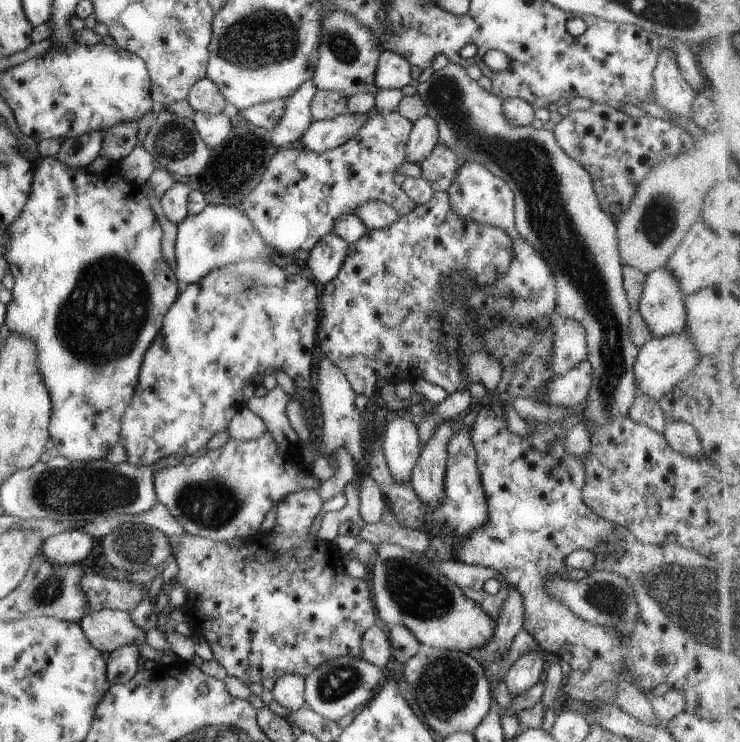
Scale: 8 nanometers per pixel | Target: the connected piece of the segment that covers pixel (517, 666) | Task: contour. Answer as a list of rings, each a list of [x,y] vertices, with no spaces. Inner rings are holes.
[[[538,651],[523,653],[509,669],[503,679],[512,697],[535,686],[544,670],[543,656]]]

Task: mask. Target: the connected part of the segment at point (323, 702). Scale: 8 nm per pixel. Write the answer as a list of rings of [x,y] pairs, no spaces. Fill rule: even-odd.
[[[338,656],[322,662],[305,677],[306,707],[320,714],[322,718],[337,722],[348,712],[364,706],[378,692],[383,681],[382,670],[362,658]]]

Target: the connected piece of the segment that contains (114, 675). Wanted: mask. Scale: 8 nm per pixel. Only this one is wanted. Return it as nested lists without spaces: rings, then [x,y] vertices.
[[[126,644],[110,653],[106,675],[111,684],[123,684],[134,678],[138,672],[140,650],[136,644]]]

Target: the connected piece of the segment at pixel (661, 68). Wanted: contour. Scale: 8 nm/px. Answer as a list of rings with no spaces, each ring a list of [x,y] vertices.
[[[661,45],[657,65],[653,70],[653,85],[655,86],[653,102],[665,107],[674,116],[693,118],[691,106],[697,94],[684,80],[676,53]]]

